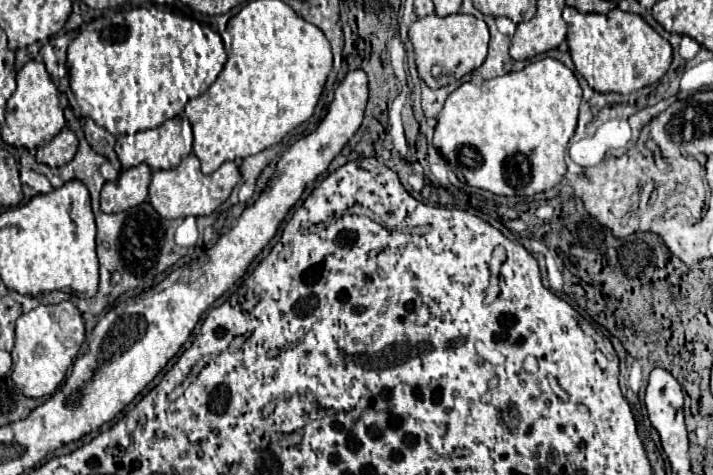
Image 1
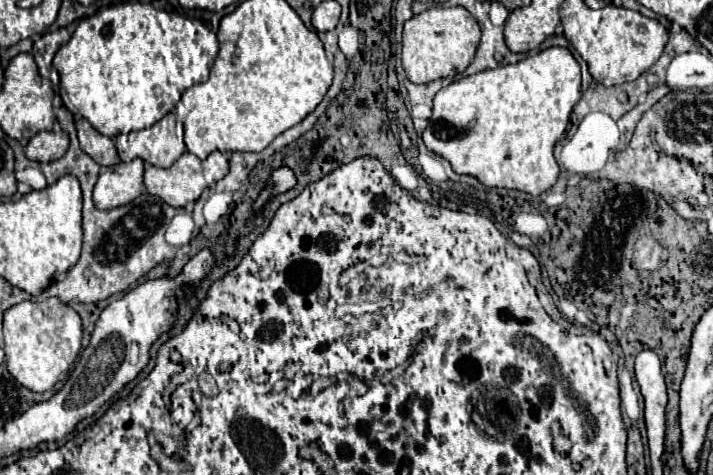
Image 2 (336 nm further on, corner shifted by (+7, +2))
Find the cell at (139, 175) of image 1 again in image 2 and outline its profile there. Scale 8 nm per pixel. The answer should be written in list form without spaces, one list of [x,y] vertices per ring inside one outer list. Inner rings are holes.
[[[140,158],[106,168],[94,186],[94,204],[98,210],[110,210],[132,202],[142,194],[144,162]]]

